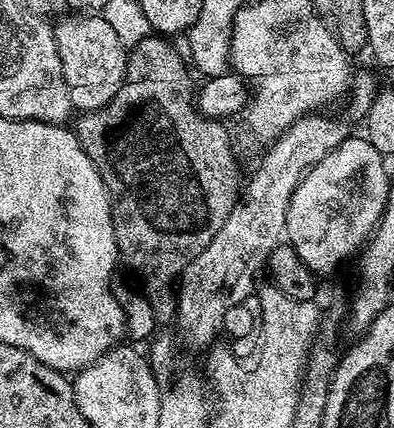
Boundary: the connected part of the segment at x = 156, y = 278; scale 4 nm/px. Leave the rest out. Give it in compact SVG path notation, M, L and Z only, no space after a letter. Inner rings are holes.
M150 34L138 45L130 49L127 58L127 77L121 86L121 90L117 90L113 102L109 102L104 108L82 113L78 117L80 119L79 125L74 125L73 128L75 135L78 136L81 146L85 150L85 154L89 154L89 158L97 166L97 170L107 187L107 193L111 195L113 230L117 238L120 261L124 265L127 263L139 275L139 280L143 283L142 295L151 303L155 311L155 319L159 322L169 319L170 316L172 319L173 285L185 270L185 266L189 266L189 262L193 262L193 258L197 258L197 254L201 254L201 250L205 250L205 246L209 246L209 242L213 242L213 234L217 234L217 230L221 230L221 226L225 226L225 218L229 218L235 201L241 195L239 164L235 161L235 148L231 145L231 136L227 133L226 126L223 125L226 123L222 119L203 115L197 103L197 84L196 81L191 81L191 74L193 75L192 69L187 62L182 60L170 39L159 34Z

